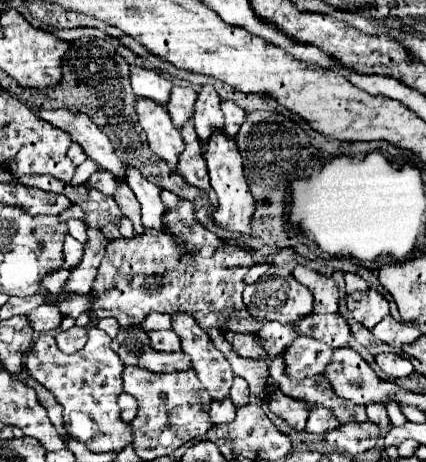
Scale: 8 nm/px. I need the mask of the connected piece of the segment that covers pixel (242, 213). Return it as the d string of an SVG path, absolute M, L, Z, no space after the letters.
M214 132L212 138L208 140L208 150L204 154L206 162L208 162L208 174L210 174L210 186L214 188L214 192L218 194L220 206L214 214L214 222L216 226L222 226L226 230L238 232L238 234L250 234L250 220L254 216L256 210L256 200L252 198L252 192L248 188L248 182L244 178L244 170L242 170L242 156L236 148L236 142L232 138L226 138L220 132Z

